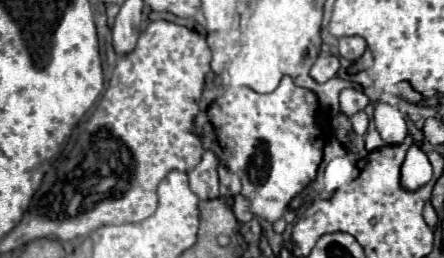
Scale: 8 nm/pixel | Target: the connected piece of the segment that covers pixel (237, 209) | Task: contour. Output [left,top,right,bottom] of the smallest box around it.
[232,194,254,222]

